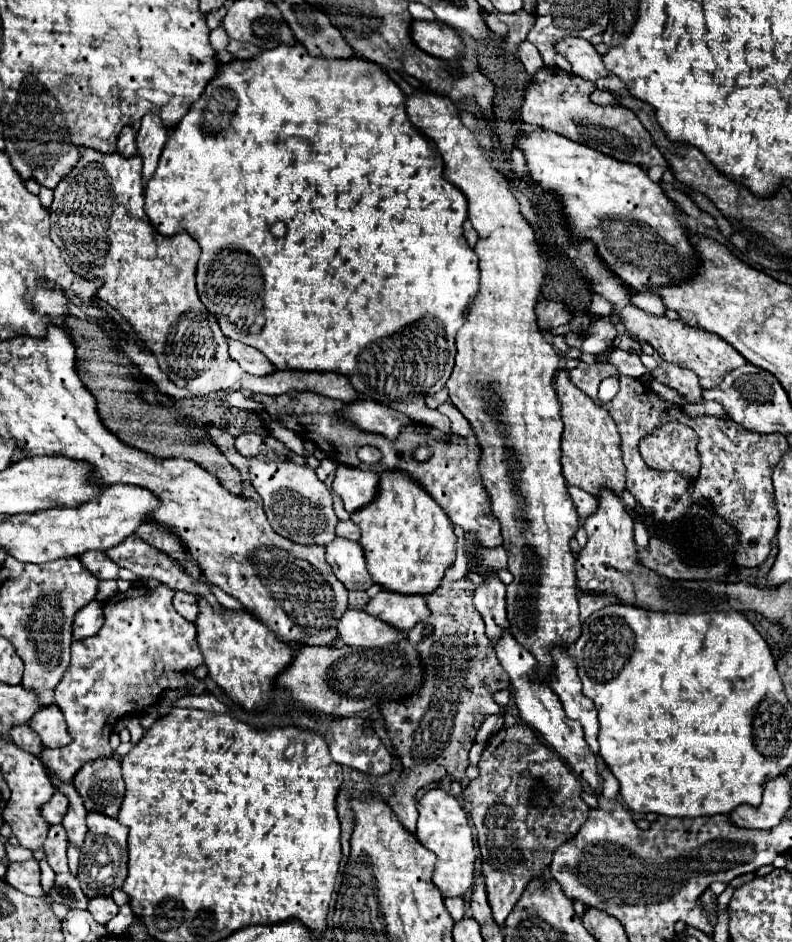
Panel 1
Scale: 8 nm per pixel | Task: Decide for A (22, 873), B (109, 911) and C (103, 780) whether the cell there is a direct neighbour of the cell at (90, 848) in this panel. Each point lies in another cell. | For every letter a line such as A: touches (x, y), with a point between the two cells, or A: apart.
A: apart
B: touches (100, 895)
C: touches (102, 814)

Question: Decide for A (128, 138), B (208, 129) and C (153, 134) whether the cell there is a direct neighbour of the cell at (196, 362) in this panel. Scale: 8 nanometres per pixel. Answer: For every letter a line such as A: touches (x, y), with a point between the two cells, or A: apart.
A: touches (124, 155)
B: touches (195, 266)
C: touches (141, 159)

